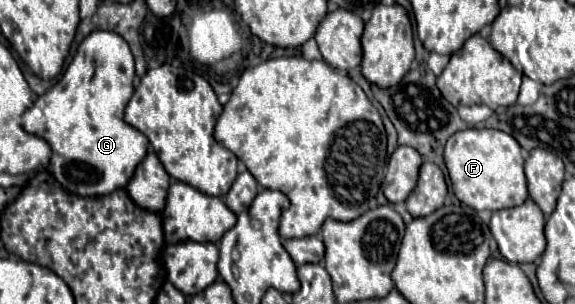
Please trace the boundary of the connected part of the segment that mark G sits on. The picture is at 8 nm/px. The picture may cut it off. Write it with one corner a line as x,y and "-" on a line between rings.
96,30
82,40
76,56
66,68
64,76
52,86
46,94
42,94
32,108
28,108
22,116
22,128
34,136
46,138
52,148
50,172
52,176
68,190
70,194
88,196
104,196
112,190
126,188
136,166
144,160
148,150
148,138
124,122
124,108
134,92
134,56
126,44
126,40
116,32

